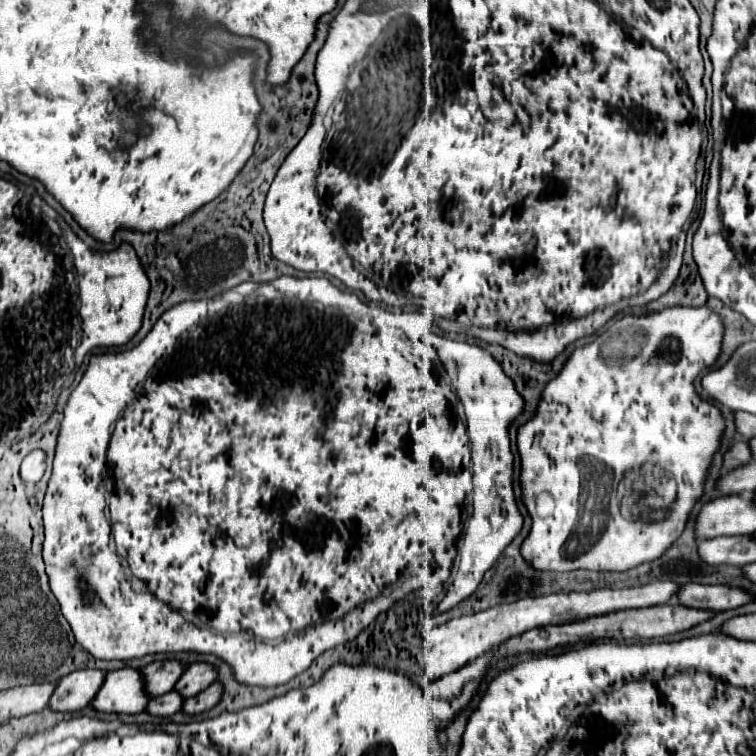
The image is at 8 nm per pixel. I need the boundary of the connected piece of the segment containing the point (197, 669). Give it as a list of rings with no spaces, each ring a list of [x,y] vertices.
[[[191,664],[181,678],[177,680],[177,684],[173,686],[175,692],[181,694],[181,698],[191,698],[197,696],[199,692],[203,692],[209,684],[213,684],[217,672],[213,666],[209,664]]]

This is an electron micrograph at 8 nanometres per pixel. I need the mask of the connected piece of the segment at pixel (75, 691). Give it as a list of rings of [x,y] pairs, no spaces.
[[[75,670],[57,682],[47,706],[55,712],[79,712],[93,700],[103,680],[103,670]]]

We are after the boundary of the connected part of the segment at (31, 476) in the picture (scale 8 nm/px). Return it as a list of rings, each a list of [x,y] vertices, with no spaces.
[[[33,450],[21,464],[23,482],[39,482],[45,472],[45,454],[41,450]]]

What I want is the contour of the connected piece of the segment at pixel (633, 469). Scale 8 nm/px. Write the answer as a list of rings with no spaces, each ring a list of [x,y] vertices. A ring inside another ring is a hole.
[[[671,306],[661,312],[655,312],[651,316],[624,316],[613,324],[606,332],[597,336],[595,342],[589,346],[583,346],[581,350],[575,350],[559,376],[547,384],[543,390],[543,398],[539,402],[537,414],[519,428],[517,434],[517,448],[521,456],[521,488],[523,488],[523,504],[529,508],[529,514],[533,518],[531,534],[525,538],[521,546],[523,558],[531,562],[537,570],[595,570],[595,572],[623,572],[629,568],[635,568],[643,562],[651,562],[659,558],[683,532],[683,526],[675,526],[671,522],[671,530],[667,530],[667,518],[671,518],[671,510],[675,508],[675,494],[679,494],[679,482],[703,482],[703,474],[707,474],[711,456],[719,448],[719,438],[723,434],[723,416],[721,412],[699,398],[699,394],[693,388],[693,378],[699,370],[713,364],[721,352],[721,338],[723,338],[723,322],[721,318],[711,312],[709,308],[681,308]],[[663,390],[667,390],[667,438],[663,438]]]

